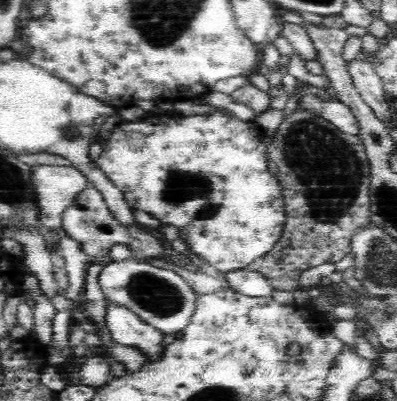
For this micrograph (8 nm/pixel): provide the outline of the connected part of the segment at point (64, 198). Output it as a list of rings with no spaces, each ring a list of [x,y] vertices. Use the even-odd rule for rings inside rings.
[[[43,164],[34,168],[34,186],[38,189],[38,201],[42,205],[42,224],[47,228],[61,228],[61,212],[90,184],[86,174],[71,166]]]

